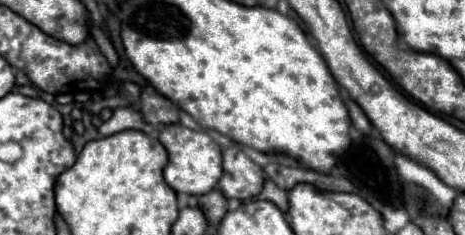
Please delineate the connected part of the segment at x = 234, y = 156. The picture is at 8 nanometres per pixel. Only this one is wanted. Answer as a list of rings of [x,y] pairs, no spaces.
[[[239,146],[223,148],[223,176],[217,188],[225,194],[225,198],[249,200],[259,196],[263,188],[263,170],[243,154]]]

